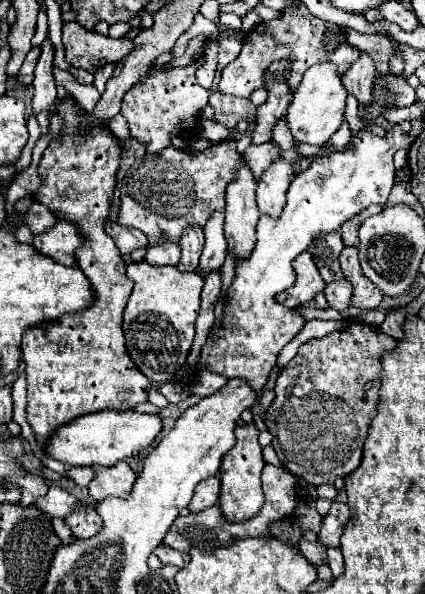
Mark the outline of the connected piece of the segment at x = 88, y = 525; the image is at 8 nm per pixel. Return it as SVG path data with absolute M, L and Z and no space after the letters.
M83 503L77 507L77 511L65 517L65 525L71 529L73 537L93 537L103 527L101 517L97 515L95 507L83 505Z

